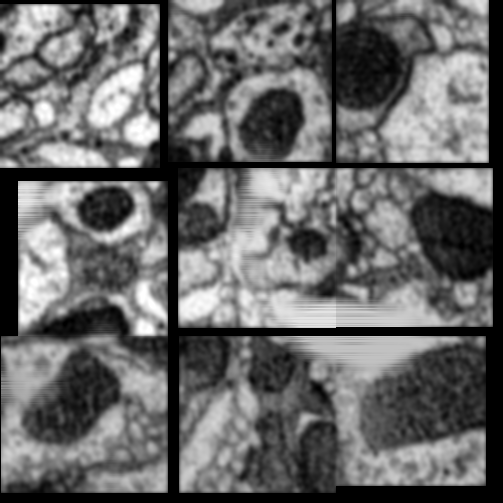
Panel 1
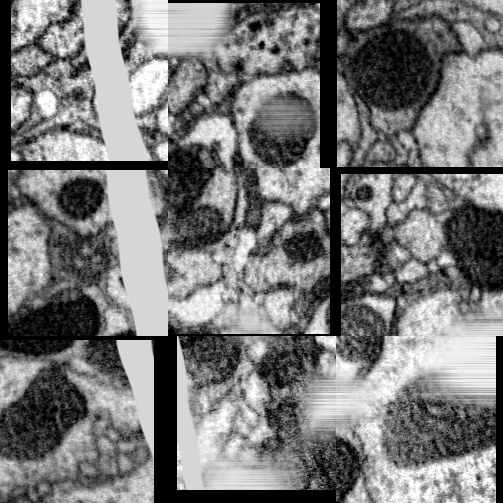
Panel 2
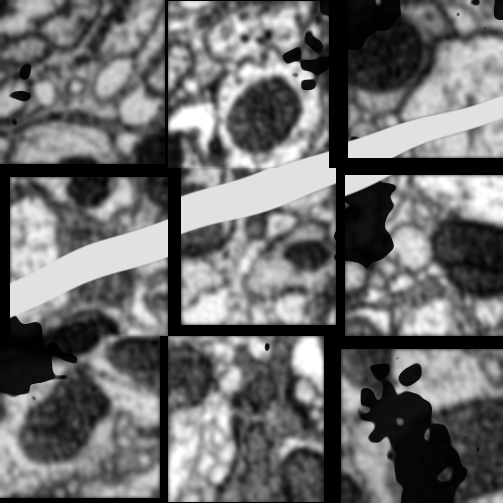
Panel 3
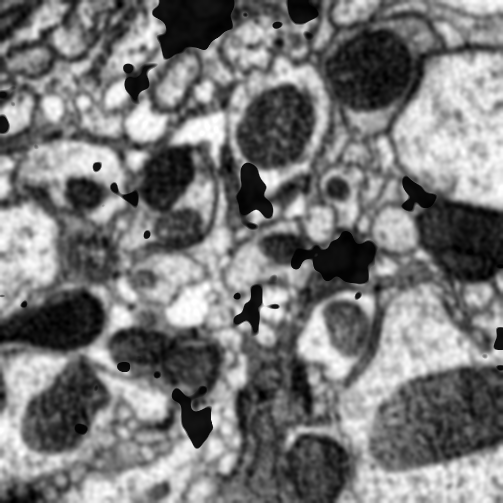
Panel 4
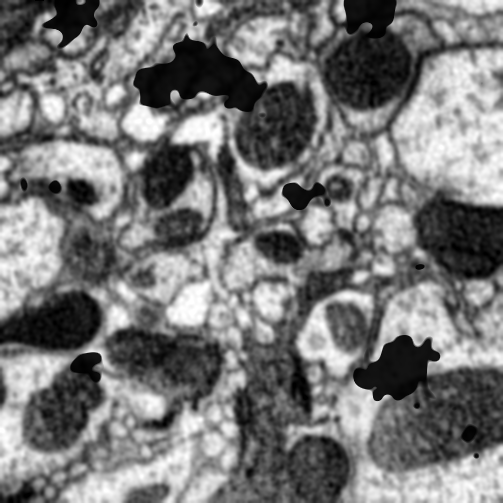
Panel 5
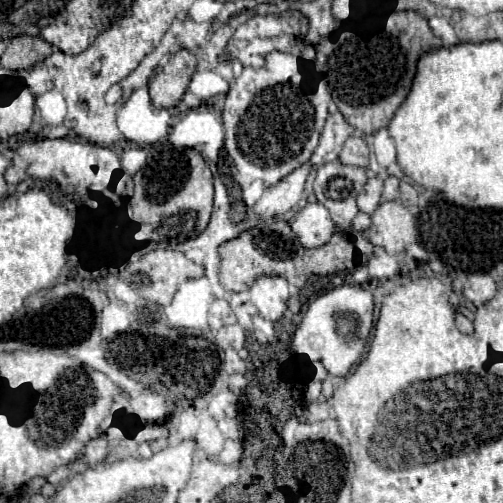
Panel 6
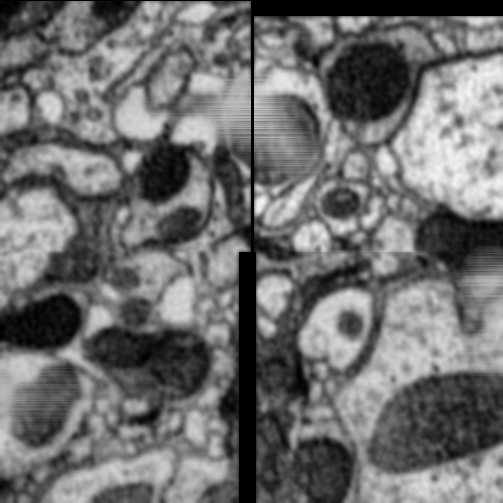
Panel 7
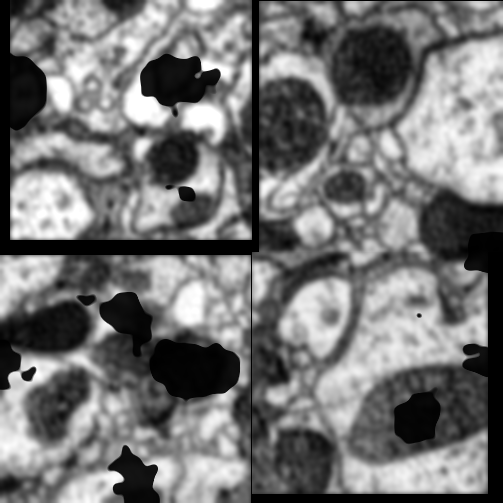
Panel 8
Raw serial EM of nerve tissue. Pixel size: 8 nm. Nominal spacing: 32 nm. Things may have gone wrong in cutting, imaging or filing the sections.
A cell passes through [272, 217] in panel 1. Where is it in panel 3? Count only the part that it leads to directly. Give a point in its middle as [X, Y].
[279, 224]

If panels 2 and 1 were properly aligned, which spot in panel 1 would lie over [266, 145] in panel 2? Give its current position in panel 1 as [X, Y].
[254, 139]

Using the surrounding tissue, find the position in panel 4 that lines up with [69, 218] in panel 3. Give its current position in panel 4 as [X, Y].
[66, 225]

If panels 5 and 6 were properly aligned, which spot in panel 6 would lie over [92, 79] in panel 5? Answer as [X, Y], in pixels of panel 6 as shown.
[92, 79]

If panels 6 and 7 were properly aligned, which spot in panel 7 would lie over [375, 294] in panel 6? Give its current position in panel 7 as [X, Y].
[379, 294]

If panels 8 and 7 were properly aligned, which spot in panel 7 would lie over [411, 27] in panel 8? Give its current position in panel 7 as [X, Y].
[406, 42]

